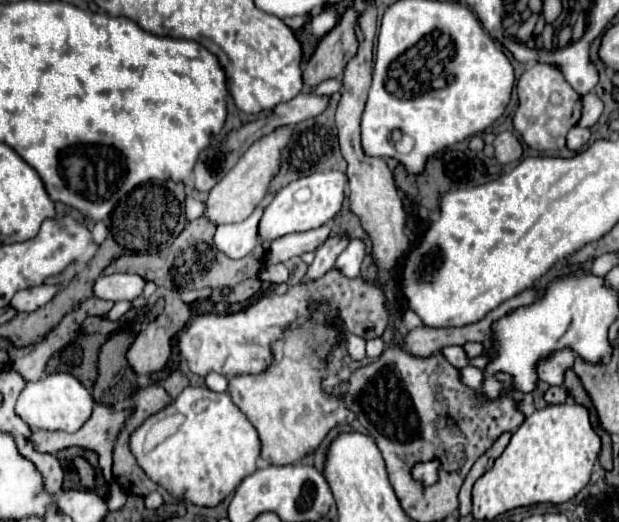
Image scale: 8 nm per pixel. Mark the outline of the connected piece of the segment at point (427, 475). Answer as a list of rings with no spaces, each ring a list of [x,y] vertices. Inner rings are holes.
[[[432,459],[432,461],[420,461],[412,467],[412,479],[414,481],[420,481],[422,487],[430,487],[438,481],[438,459]]]

